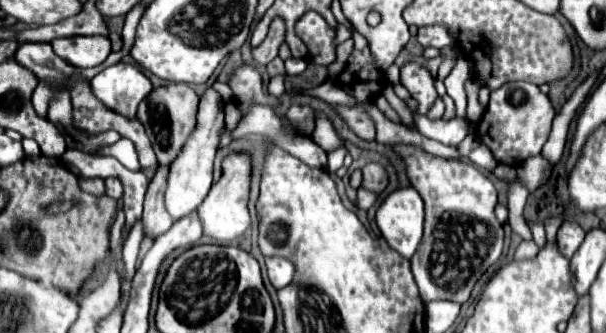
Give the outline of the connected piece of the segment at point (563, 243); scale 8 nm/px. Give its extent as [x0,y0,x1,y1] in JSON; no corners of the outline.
[557,221,585,257]

